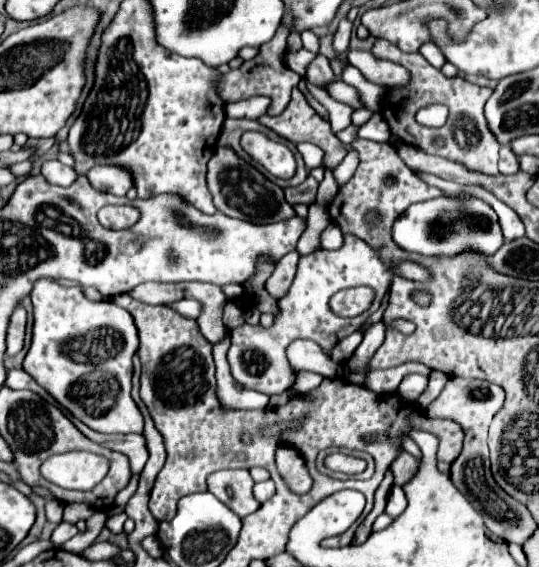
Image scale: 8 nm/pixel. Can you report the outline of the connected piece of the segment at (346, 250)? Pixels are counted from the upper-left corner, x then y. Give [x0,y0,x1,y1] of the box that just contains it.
[228,234,432,396]

